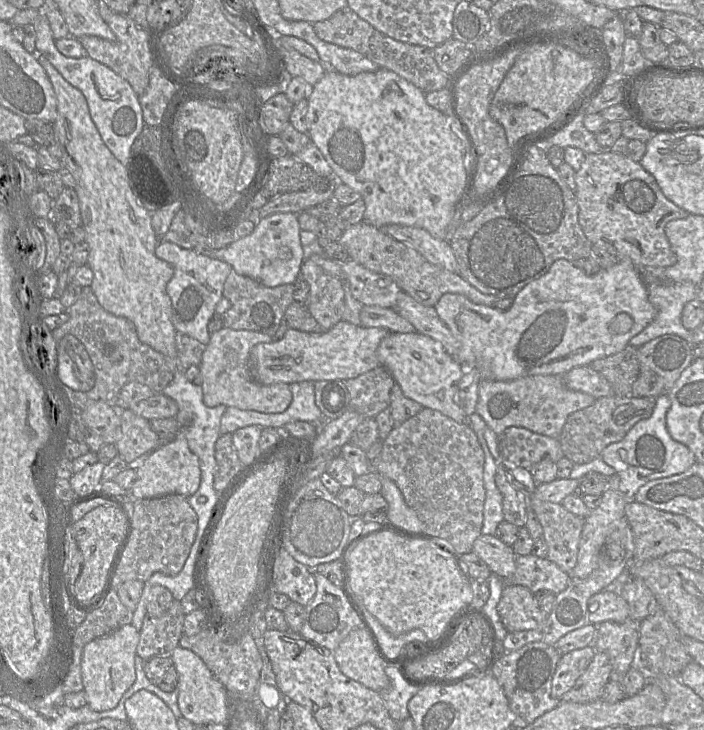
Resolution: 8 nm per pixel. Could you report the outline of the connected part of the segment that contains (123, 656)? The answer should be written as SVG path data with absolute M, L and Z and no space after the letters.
M132 624L98 637L85 645L81 658L81 676L87 705L94 711L114 709L136 680L135 657L140 631Z

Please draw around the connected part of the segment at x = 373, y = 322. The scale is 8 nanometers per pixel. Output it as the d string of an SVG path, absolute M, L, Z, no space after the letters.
M363 305L360 312L361 326L383 328L391 333L413 333L414 326L393 308Z

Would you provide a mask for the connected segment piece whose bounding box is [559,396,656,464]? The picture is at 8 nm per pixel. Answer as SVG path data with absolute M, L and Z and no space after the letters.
M601 397L589 407L569 415L559 442L566 458L574 464L584 464L600 456L608 445L621 441L640 420L649 418L655 408L656 398L641 397Z

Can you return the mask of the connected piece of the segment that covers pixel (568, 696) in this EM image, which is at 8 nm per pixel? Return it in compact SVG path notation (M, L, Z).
M596 652L585 672L575 685L561 697L562 702L590 703L600 699L606 684L612 678L612 664L605 652Z

